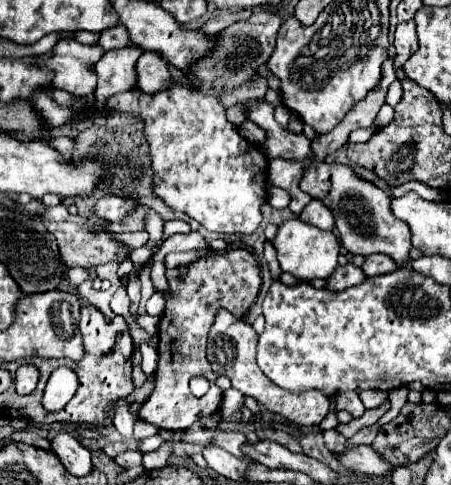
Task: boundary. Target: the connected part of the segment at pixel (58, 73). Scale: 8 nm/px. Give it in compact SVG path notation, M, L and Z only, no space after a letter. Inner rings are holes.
M59 39L51 53L33 57L37 65L53 73L51 91L65 89L77 97L87 97L95 91L95 63L105 51L97 45L83 45L75 39Z

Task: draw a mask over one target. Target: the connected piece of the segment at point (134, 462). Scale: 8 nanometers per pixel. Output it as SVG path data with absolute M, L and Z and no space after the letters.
M123 451L115 457L115 461L121 465L121 467L143 467L143 453L141 451Z

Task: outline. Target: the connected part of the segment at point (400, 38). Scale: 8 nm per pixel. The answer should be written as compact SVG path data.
M407 21L407 23L399 23L399 25L397 25L393 45L395 45L395 49L397 49L395 67L401 67L401 65L411 57L411 53L417 51L417 31L415 31L415 21Z

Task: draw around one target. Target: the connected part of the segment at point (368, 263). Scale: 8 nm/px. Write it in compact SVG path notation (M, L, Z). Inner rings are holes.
M367 255L365 263L363 263L363 271L367 277L375 277L375 275L385 275L385 273L393 273L401 269L401 265L395 265L395 261L387 255Z

